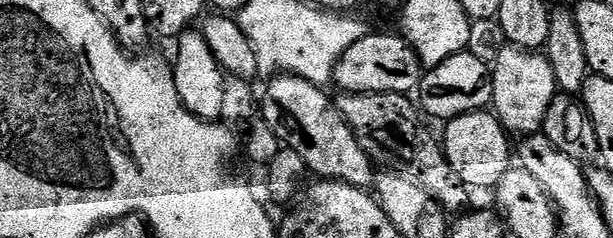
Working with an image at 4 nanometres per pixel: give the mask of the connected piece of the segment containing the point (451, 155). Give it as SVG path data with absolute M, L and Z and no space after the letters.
M481 109L460 115L457 119L447 120L445 127L448 128L445 129L444 135L442 134L444 155L456 176L460 178L461 184L469 188L494 189L502 181L514 159L513 152L508 152L509 132L504 130L500 120L495 114Z

